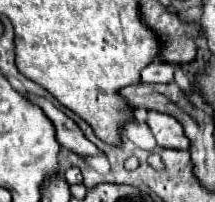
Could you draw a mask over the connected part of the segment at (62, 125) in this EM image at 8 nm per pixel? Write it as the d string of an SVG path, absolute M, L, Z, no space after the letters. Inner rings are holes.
M24 93L24 97L26 97L32 105L40 107L40 109L44 111L44 115L52 121L54 129L58 131L58 137L56 137L56 139L58 139L58 143L60 143L62 147L66 147L66 149L70 149L70 151L74 151L74 153L78 153L78 155L82 155L82 157L102 155L102 151L98 151L98 147L94 147L94 143L90 143L90 141L82 135L80 127L78 127L70 117L66 117L58 107L54 107L50 101L46 101L44 97L28 95L28 93Z

